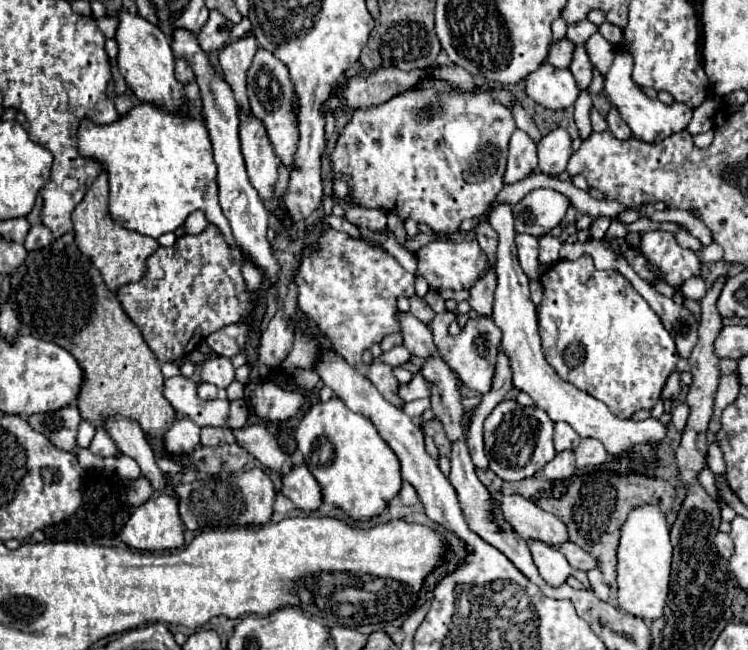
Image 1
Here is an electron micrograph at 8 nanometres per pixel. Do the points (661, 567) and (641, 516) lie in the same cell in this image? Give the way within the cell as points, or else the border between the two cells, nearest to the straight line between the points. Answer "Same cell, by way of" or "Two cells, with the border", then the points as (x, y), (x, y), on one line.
Same cell, by way of (659, 541)

